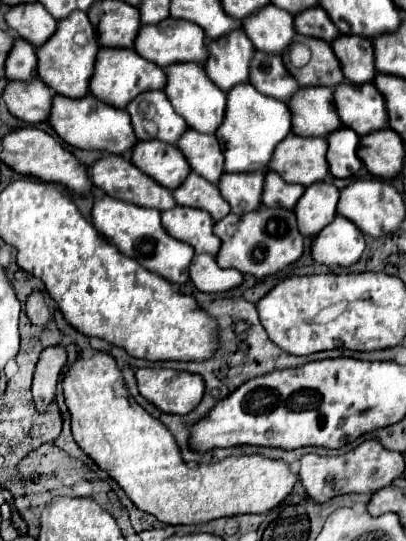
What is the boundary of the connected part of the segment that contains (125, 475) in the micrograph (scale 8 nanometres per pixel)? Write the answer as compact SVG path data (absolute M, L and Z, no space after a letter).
M97 353L89 359L81 357L67 371L63 391L77 445L121 485L141 511L155 515L163 523L197 525L219 517L267 513L297 483L297 475L285 461L263 455L233 455L215 463L189 467L167 427L155 421L131 397L115 359L107 353Z

